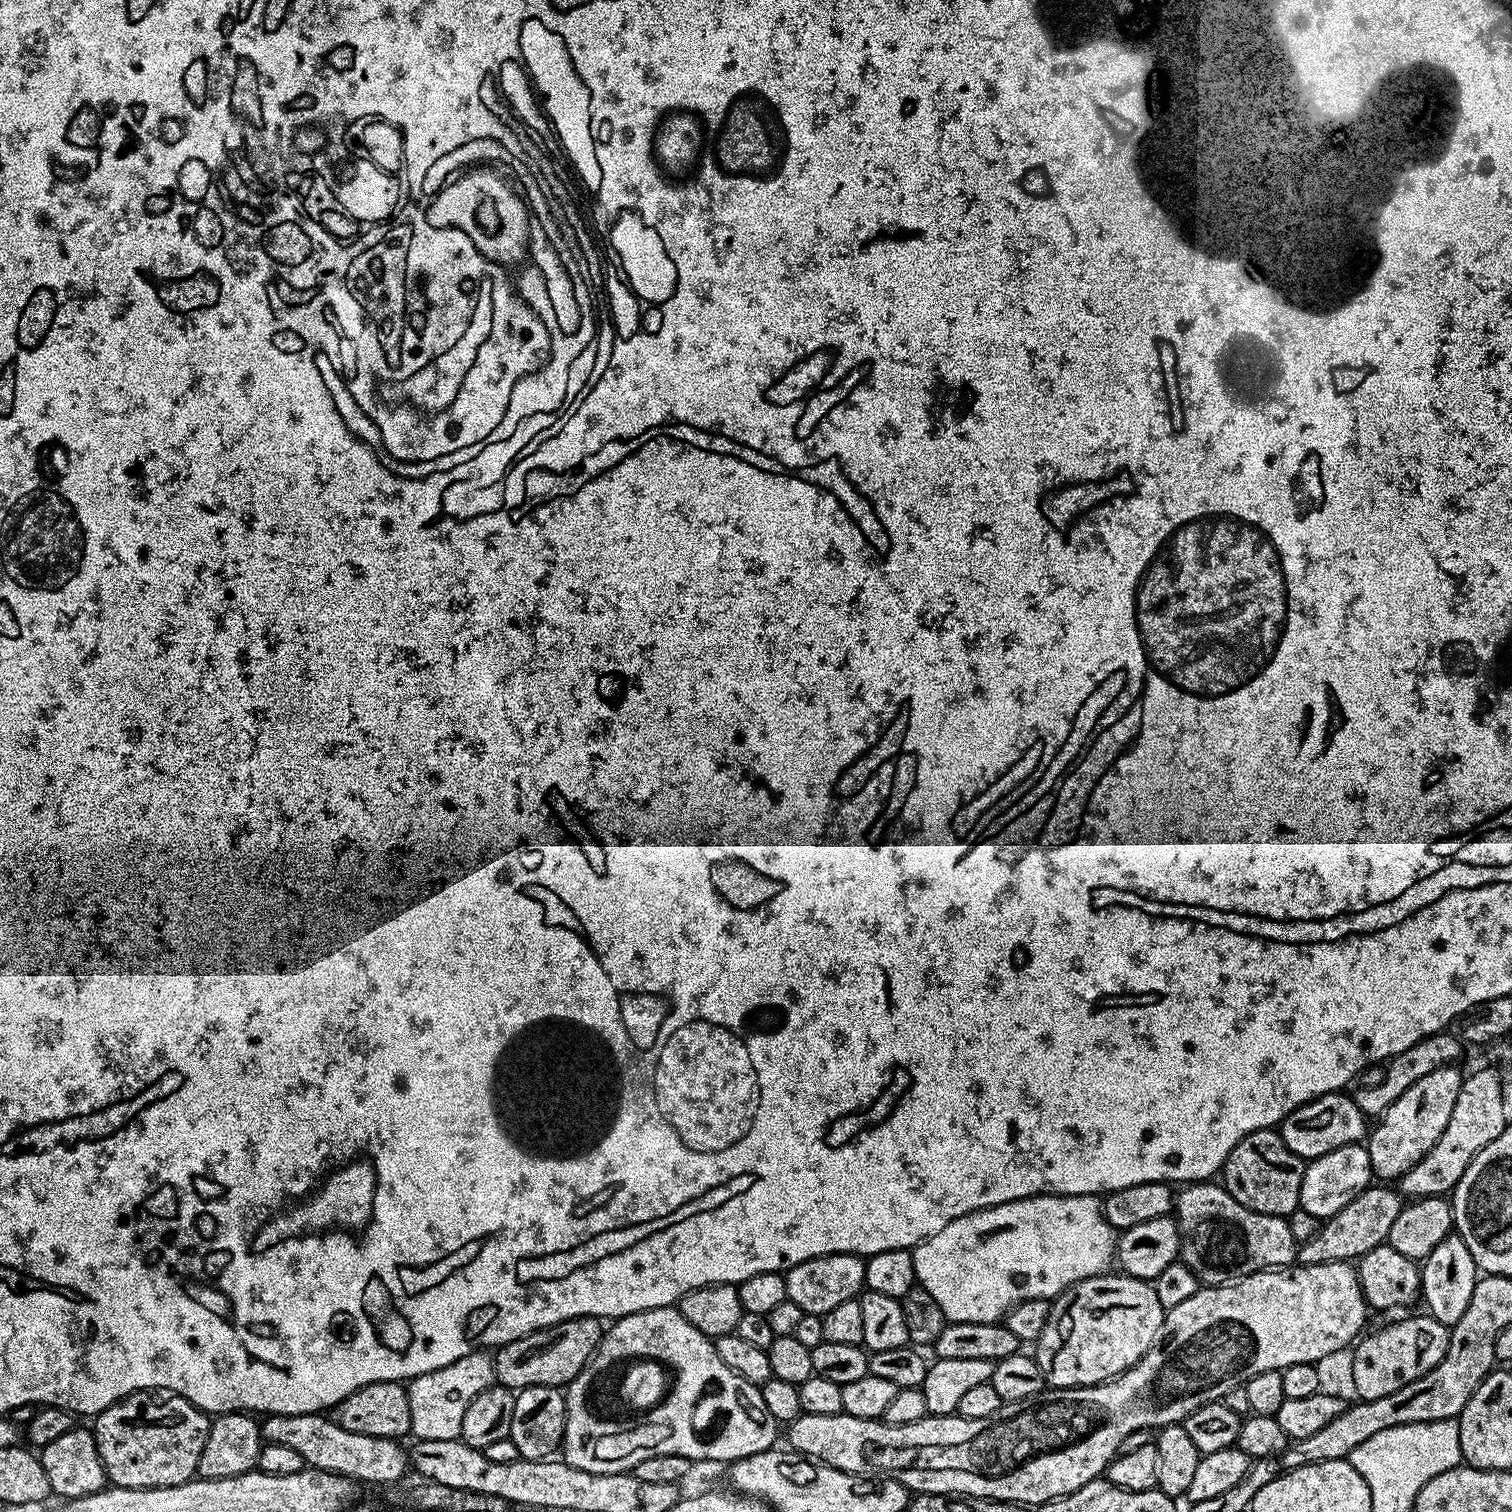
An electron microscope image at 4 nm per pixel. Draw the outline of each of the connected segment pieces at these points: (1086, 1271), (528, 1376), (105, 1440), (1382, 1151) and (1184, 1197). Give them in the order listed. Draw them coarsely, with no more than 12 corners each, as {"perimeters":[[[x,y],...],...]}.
{"perimeters":[[[1027,1196],[917,1244],[948,1322],[1103,1276],[1096,1196]],[[575,1316],[499,1345],[495,1383],[563,1389],[606,1331]],[[132,1392],[95,1417],[117,1488],[197,1475],[209,1417],[185,1396]],[[1439,1068],[1366,1140],[1377,1181],[1399,1181],[1442,1138],[1465,1073]],[[1219,1183],[1175,1193],[1180,1259],[1219,1286],[1291,1265],[1283,1216]]]}

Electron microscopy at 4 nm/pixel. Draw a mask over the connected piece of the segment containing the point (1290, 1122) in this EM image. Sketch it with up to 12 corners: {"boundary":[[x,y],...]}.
{"boundary":[[1331,1092],[1278,1125],[1305,1162],[1365,1139],[1364,1111]]}

